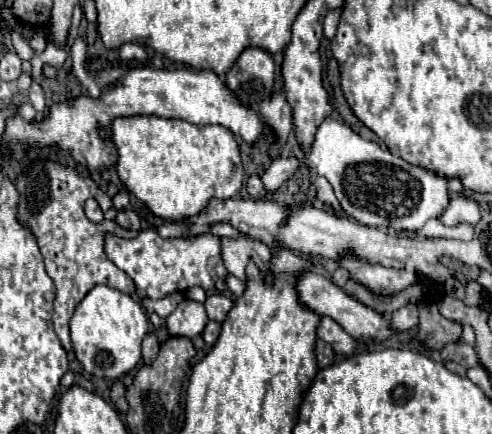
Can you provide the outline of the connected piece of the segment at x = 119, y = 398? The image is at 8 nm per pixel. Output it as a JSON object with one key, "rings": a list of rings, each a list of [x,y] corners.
{"rings":[[[116,381],[112,387],[110,387],[110,399],[112,399],[112,403],[116,405],[116,408],[119,412],[123,412],[125,415],[128,410],[128,403],[125,400],[126,387],[120,383],[120,381]]]}

